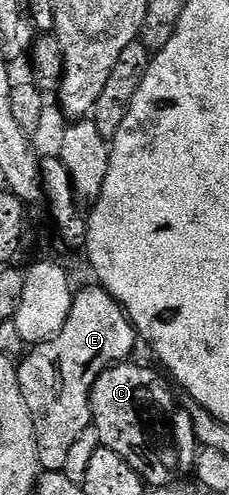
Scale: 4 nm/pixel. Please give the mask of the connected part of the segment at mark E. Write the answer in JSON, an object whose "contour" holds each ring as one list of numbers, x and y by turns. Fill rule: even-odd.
{"contour":[[94,285,85,287,80,294,78,291,72,297,69,320,65,328,61,328,58,336,34,347,18,363,19,387,25,396,25,404,29,408,31,419,35,422,35,433,45,443,46,449,47,446,51,450,56,449,55,454,40,453,39,465,47,472,62,471,67,465,67,453,73,448,75,441,82,434,88,433,92,425,91,389,95,386,95,379,100,378,104,370,108,370,110,366,126,363,130,359,127,357,135,350,135,342,137,343,135,325,127,319,122,304,108,290,104,290,102,285],[83,370,89,378,83,378]]}

